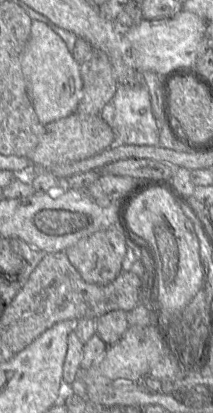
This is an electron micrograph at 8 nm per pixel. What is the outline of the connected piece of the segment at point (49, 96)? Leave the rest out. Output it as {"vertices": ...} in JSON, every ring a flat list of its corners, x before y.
{"vertices":[[32,20,30,38,22,57,22,73,26,91,42,125,76,112,82,97,80,65,74,60,65,42,47,24]]}

